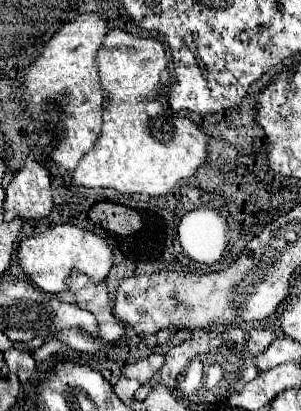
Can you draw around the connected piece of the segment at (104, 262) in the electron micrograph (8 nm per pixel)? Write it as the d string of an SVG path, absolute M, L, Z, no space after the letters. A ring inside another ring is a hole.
M72 224L50 226L42 234L30 236L20 242L18 246L18 262L22 272L28 280L48 294L58 294L66 290L66 280L70 278L72 270L86 274L92 282L100 282L108 276L112 268L112 250L108 242L88 230L82 230Z

